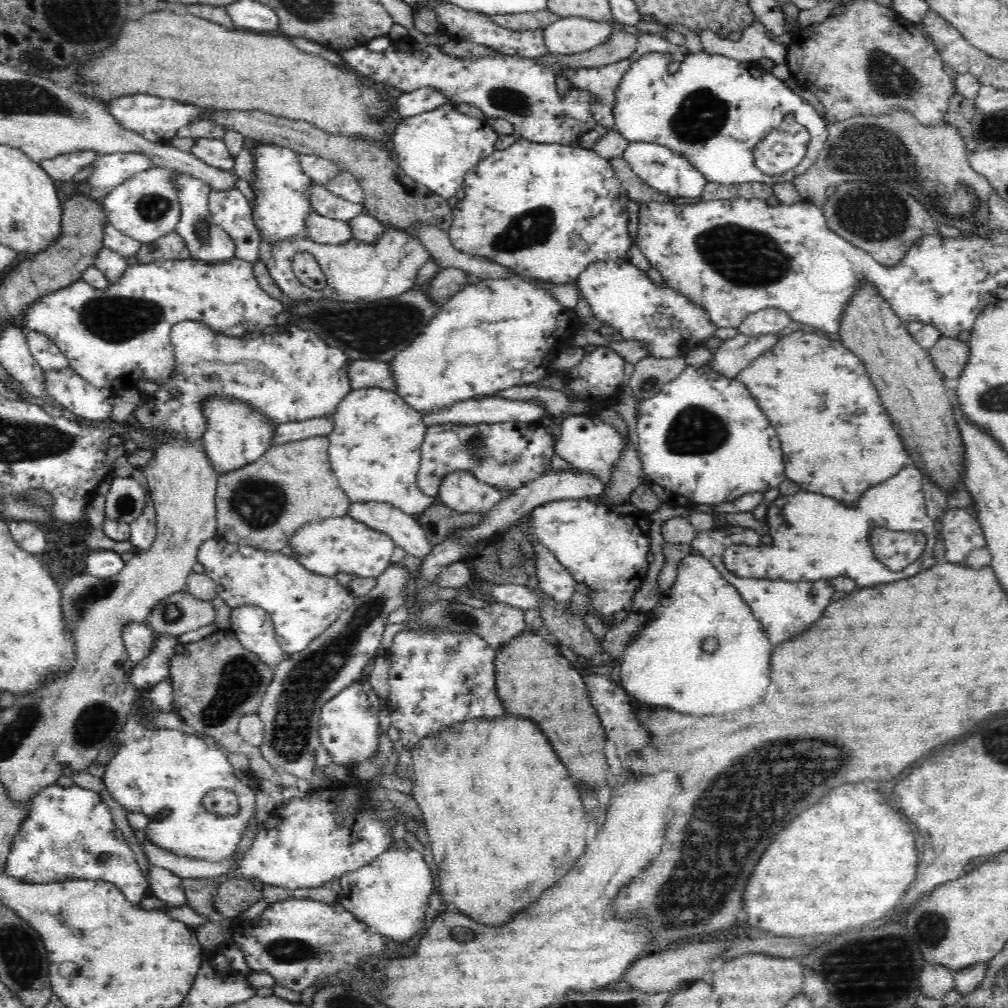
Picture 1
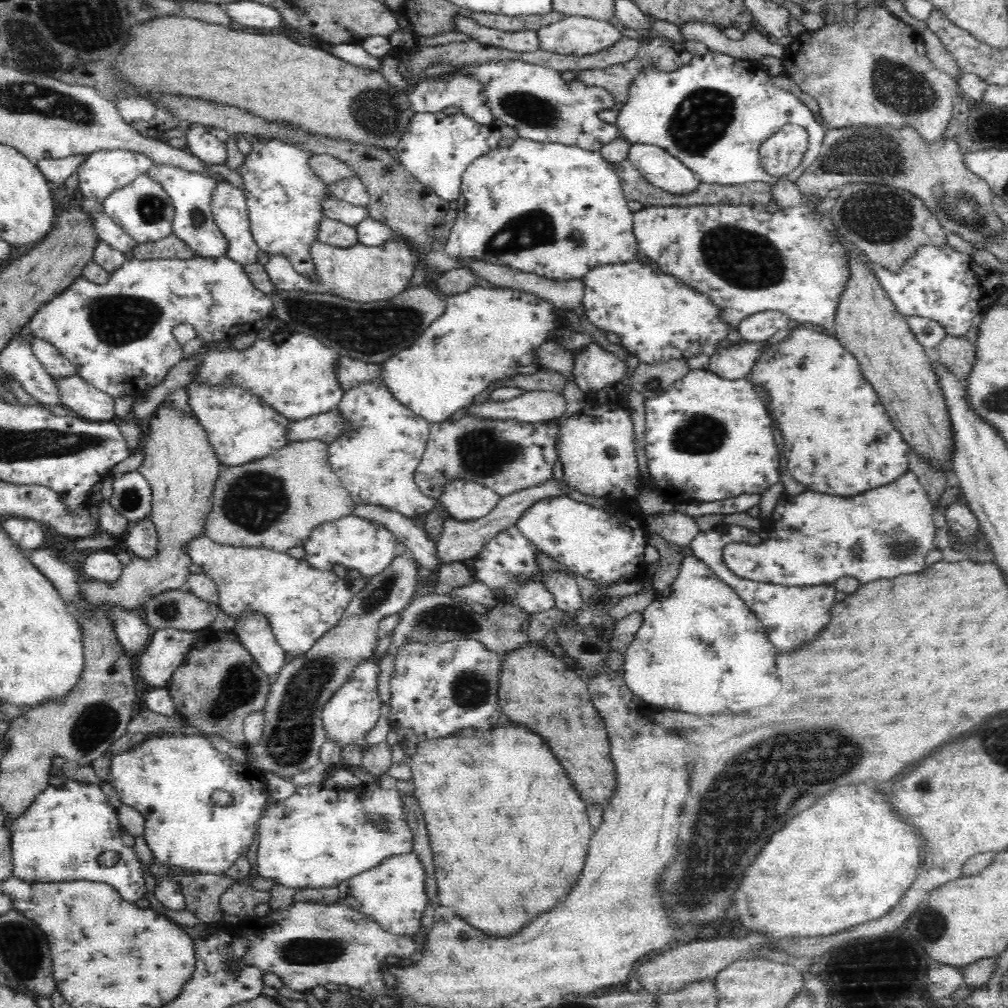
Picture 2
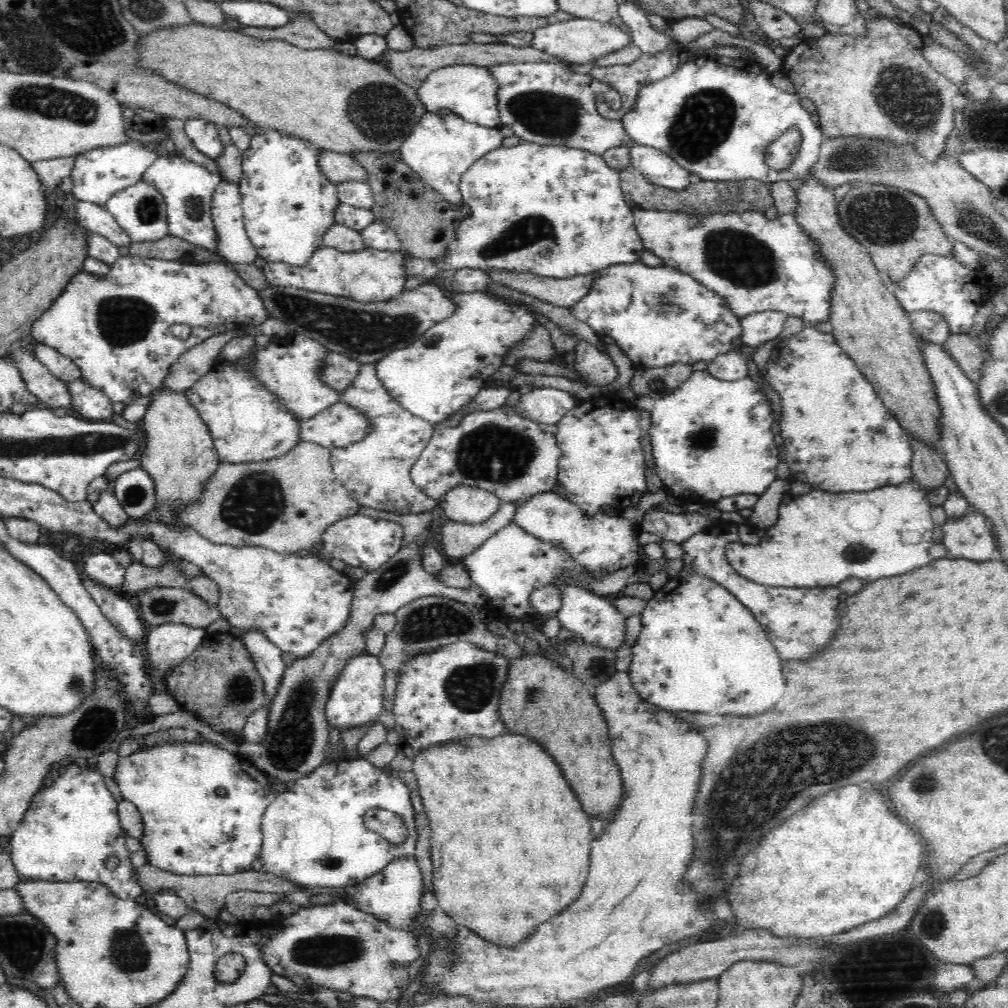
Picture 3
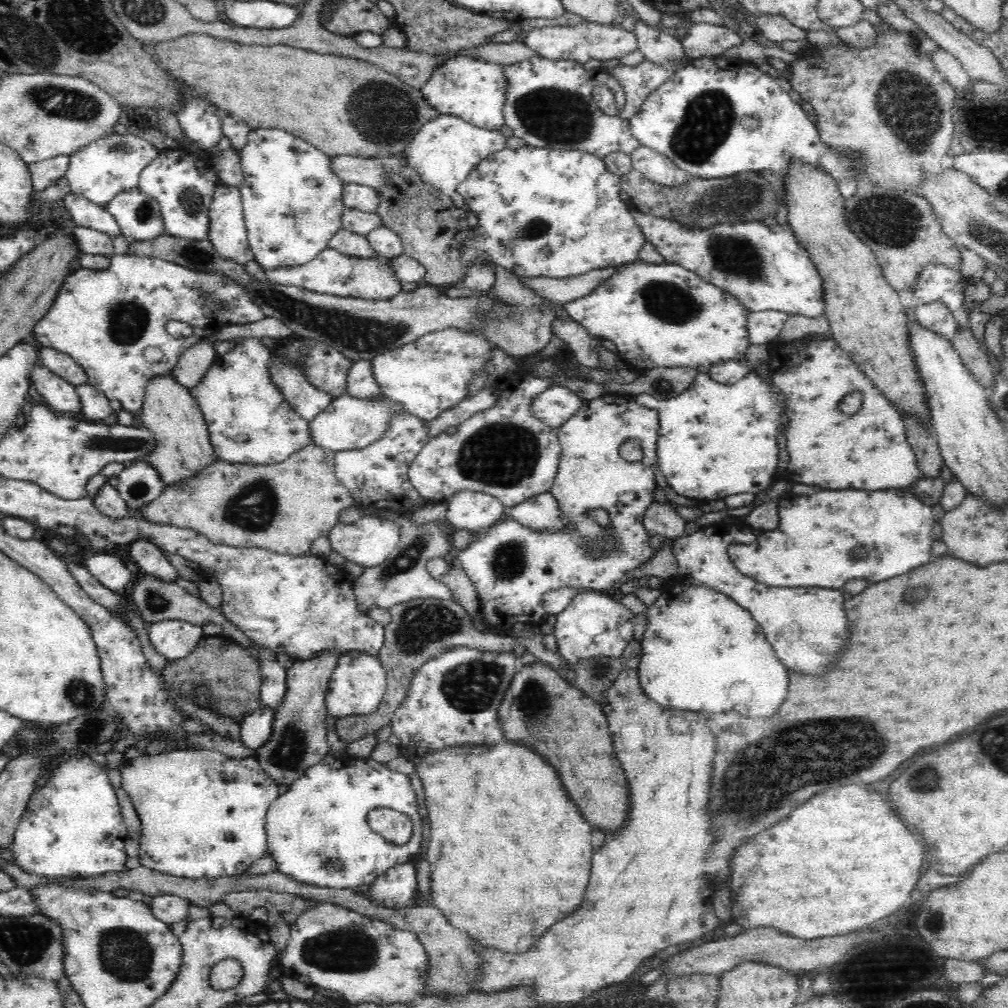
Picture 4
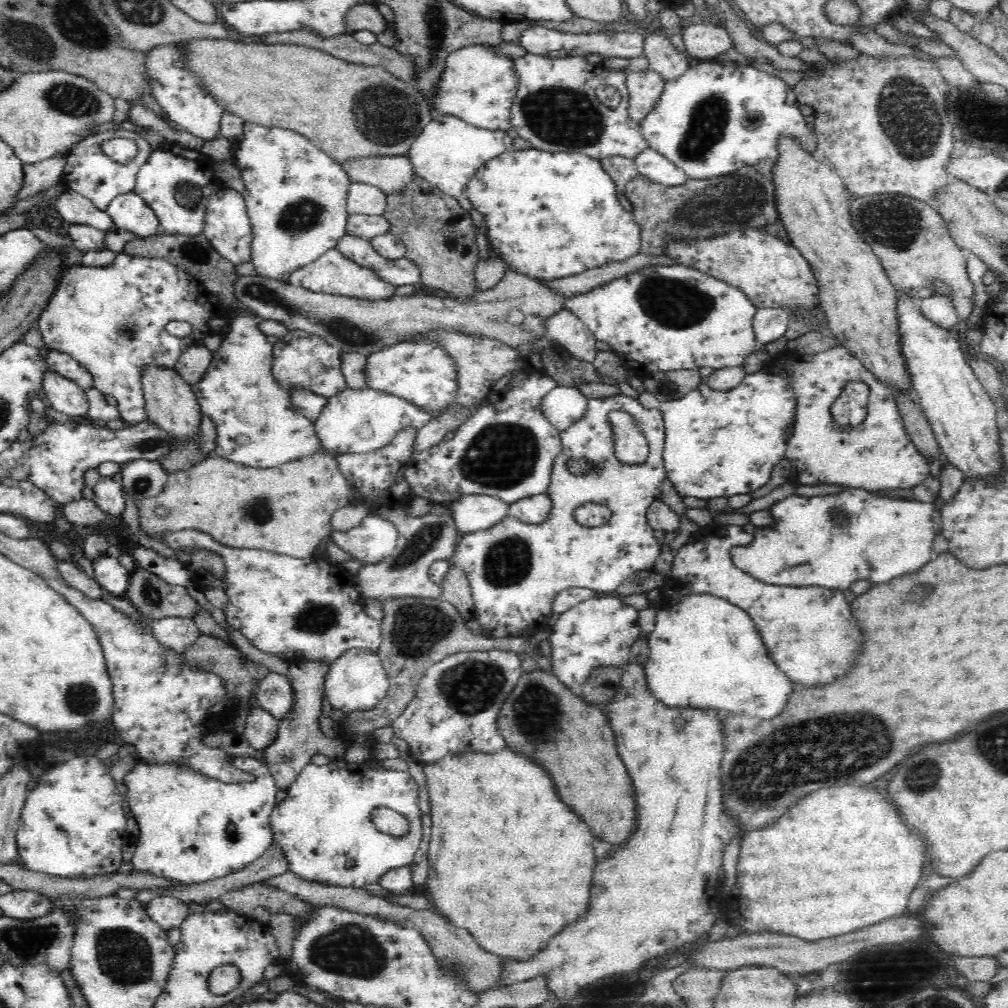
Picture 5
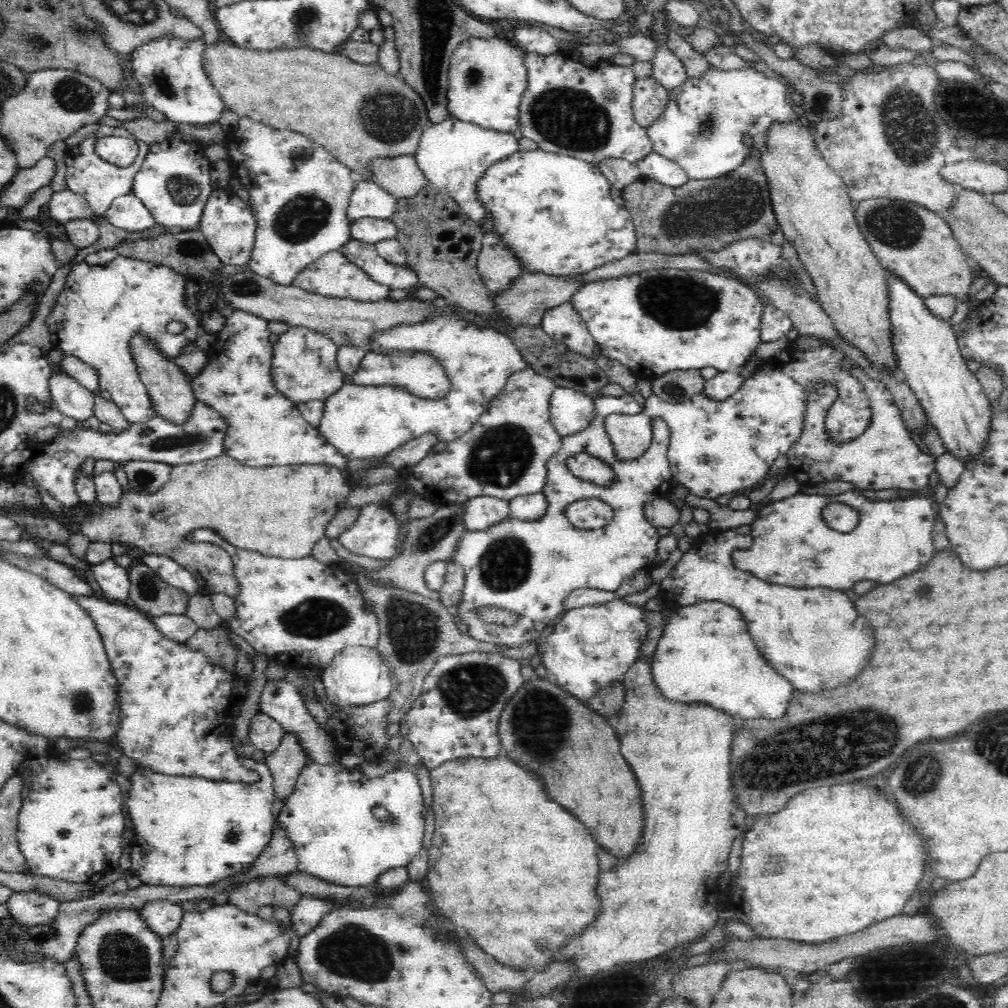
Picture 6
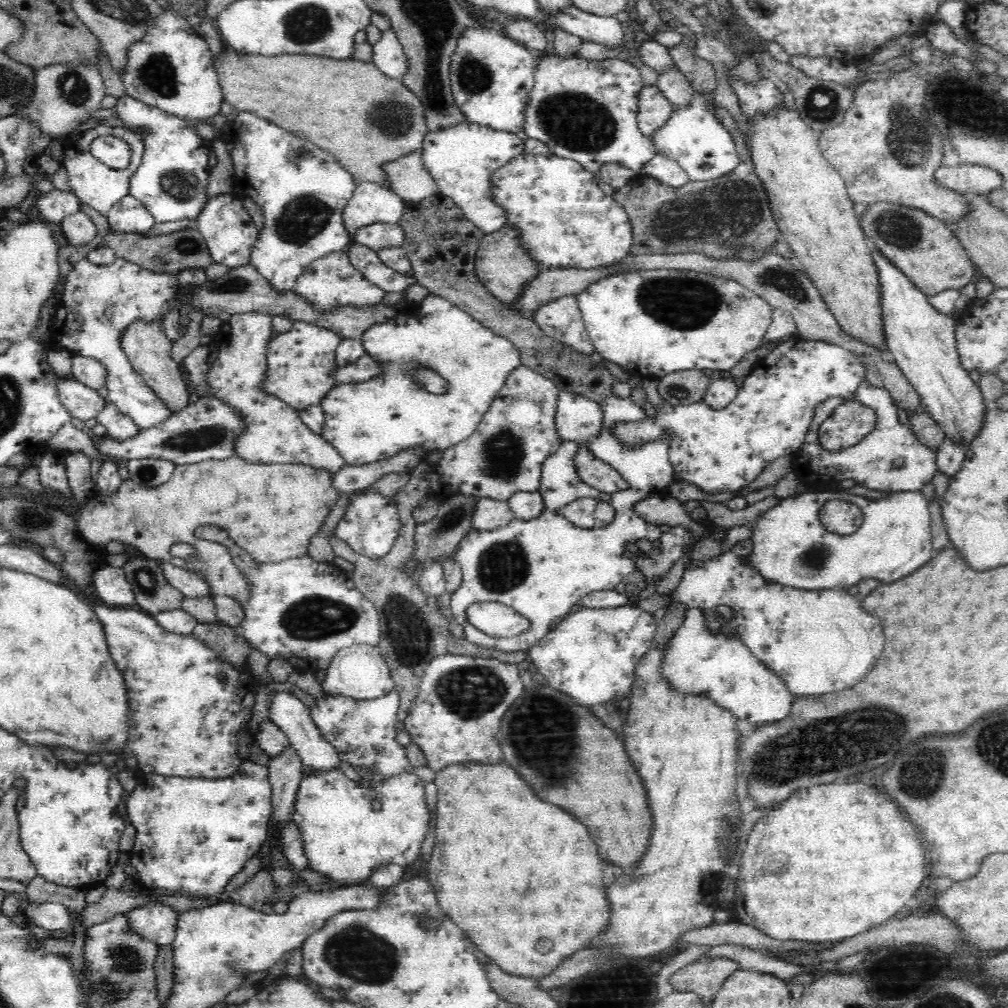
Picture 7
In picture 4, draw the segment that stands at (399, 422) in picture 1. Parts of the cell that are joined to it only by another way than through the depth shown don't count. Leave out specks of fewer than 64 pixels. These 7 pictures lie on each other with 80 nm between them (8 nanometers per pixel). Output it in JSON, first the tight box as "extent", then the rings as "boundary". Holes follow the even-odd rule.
{"extent":[335,358,428,515],"boundary":[[[362,358],[352,360],[352,363],[347,373],[347,392],[358,398],[378,398],[378,396],[383,396],[380,387],[376,385],[371,362]],[[398,415],[385,435],[376,443],[363,449],[335,453],[336,476],[350,491],[356,506],[374,506],[390,509],[398,515],[412,515],[420,504],[428,503],[408,480],[408,469],[422,447],[428,442],[426,421],[416,415]]]}

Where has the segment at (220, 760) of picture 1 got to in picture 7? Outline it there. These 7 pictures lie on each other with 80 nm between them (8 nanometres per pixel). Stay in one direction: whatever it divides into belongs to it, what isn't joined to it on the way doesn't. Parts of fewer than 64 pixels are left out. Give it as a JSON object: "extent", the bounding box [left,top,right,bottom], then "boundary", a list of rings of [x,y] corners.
{"extent":[122,759,272,900],"boundary":[[[250,759],[244,761],[243,764],[238,767],[234,775],[222,778],[187,778],[144,774],[144,778],[140,780],[140,784],[138,784],[137,788],[131,793],[130,797],[126,799],[128,802],[123,803],[122,806],[123,814],[128,812],[128,816],[125,816],[126,819],[136,828],[135,846],[130,852],[130,865],[137,870],[136,878],[140,878],[140,882],[142,882],[144,888],[160,890],[162,894],[180,895],[188,898],[210,898],[211,896],[216,896],[216,898],[220,900],[220,895],[224,893],[228,882],[230,882],[238,872],[242,872],[244,866],[246,866],[246,862],[254,858],[263,844],[268,842],[268,838],[271,834],[271,826],[269,824],[272,816],[271,796],[272,786],[269,782],[269,767],[256,764],[256,762],[250,761]]]}

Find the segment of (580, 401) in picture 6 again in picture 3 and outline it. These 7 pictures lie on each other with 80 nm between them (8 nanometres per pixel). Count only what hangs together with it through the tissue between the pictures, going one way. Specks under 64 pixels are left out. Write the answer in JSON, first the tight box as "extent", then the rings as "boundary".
{"extent":[517,386,578,425],"boundary":[[[554,386],[538,387],[524,395],[517,412],[536,422],[556,425],[578,406],[578,399],[571,393]]]}

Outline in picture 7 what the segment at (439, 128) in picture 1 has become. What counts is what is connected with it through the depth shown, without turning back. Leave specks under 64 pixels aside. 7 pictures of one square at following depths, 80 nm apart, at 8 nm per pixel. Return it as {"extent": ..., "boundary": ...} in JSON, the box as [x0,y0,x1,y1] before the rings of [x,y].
{"extent":[423,123,525,235],"boundary":[[[460,123],[445,129],[428,132],[423,142],[423,161],[427,171],[439,186],[442,198],[452,199],[464,216],[476,225],[484,235],[500,231],[507,223],[507,212],[495,199],[492,175],[505,164],[525,152],[525,141],[508,131],[497,131],[476,123]]]}

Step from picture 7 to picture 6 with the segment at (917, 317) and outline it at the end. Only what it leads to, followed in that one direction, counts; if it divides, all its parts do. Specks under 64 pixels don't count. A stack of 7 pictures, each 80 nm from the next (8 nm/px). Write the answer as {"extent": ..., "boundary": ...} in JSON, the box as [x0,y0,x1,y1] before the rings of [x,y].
{"extent":[885,269,993,461],"boundary":[[[887,269],[885,272],[890,339],[898,372],[916,393],[927,420],[932,422],[947,450],[966,461],[984,448],[993,412],[991,400],[977,376],[968,370],[958,346],[958,329],[928,309],[925,300],[905,280]]]}

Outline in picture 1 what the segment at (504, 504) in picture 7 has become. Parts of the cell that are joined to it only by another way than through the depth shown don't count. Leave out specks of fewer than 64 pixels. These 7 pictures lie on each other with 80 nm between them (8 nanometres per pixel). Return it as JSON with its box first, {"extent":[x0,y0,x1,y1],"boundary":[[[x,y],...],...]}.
{"extent":[437,471,503,515],"boundary":[[[468,471],[450,473],[441,484],[437,500],[457,514],[484,515],[503,497],[494,487],[482,483]]]}

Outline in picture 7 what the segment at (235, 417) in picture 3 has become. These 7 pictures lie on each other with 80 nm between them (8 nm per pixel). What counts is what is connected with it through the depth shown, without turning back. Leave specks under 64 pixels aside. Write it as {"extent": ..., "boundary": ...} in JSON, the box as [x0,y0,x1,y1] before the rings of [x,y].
{"extent":[208,311,347,472],"boundary":[[[253,311],[232,315],[229,322],[223,323],[220,331],[228,336],[228,351],[218,353],[215,358],[208,376],[209,388],[215,394],[214,398],[233,404],[247,420],[247,429],[235,440],[240,458],[254,464],[303,464],[338,472],[347,465],[342,455],[323,436],[310,431],[302,423],[298,411],[260,391],[260,384],[266,377],[266,346],[272,336],[273,316],[264,311]]]}

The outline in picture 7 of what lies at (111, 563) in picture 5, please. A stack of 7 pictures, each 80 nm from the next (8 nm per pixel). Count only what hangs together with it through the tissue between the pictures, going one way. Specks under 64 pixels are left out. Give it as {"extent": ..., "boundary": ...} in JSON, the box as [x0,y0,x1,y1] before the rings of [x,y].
{"extent":[93,563,135,607],"boundary":[[[102,563],[95,571],[93,585],[104,605],[135,607],[135,594],[124,574],[123,567]]]}

